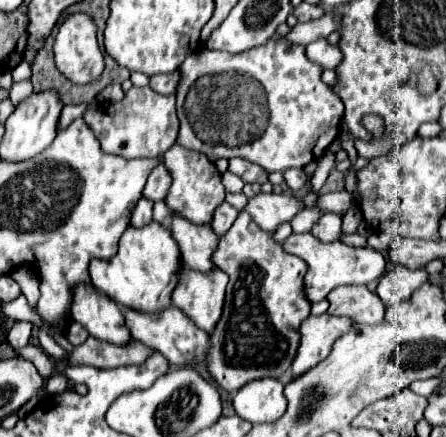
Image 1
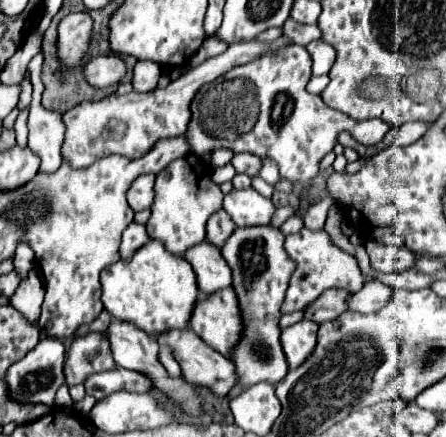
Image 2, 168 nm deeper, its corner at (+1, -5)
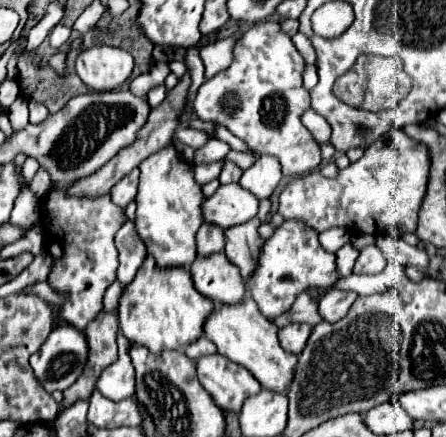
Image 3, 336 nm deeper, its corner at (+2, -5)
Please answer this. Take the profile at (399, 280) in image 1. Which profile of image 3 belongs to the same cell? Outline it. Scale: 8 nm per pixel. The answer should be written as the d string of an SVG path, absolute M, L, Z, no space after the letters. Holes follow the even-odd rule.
M330 289L328 293L326 293L326 297L322 297L320 299L320 315L326 319L326 321L330 321L330 323L334 323L334 321L338 321L338 319L342 319L346 313L348 313L348 309L352 307L352 303L358 299L358 295L354 293L354 291L340 291L340 289Z

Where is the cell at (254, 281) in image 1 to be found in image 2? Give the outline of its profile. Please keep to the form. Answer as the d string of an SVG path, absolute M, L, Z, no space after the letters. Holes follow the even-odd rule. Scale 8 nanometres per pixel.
M257 225L257 227L237 227L233 235L223 245L221 253L233 271L233 289L239 297L241 315L245 323L243 341L235 347L233 363L237 365L239 387L251 387L261 381L277 383L287 373L285 353L279 341L279 317L281 317L281 303L285 299L285 291L289 285L289 277L295 269L295 263L287 257L283 249L285 235L281 229L271 225Z

